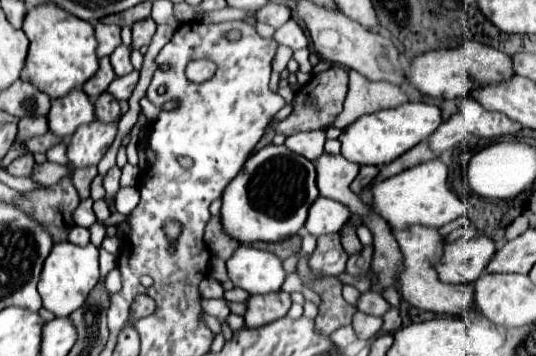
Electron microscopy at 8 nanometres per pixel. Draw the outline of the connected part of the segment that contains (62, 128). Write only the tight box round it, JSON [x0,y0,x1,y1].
[47,89,95,139]

